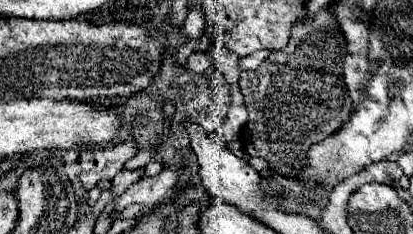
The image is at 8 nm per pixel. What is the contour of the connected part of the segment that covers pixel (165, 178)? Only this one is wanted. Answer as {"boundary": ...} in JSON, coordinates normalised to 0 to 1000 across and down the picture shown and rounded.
{"boundary":[[[397,722],[387,748],[373,756],[344,756],[334,782],[315,791],[295,833],[286,833],[276,902],[295,902],[324,868],[339,868],[344,885],[363,893],[383,876],[392,850],[412,842],[426,791],[431,791],[431,731],[416,722]]]}

